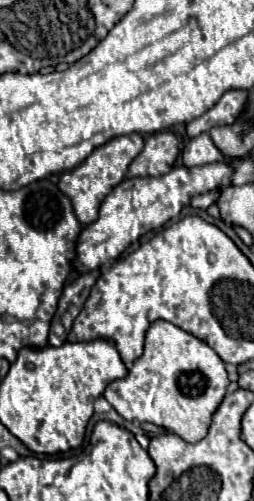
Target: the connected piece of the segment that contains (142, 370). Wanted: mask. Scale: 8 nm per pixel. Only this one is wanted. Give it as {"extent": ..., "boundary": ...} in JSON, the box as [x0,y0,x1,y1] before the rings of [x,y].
{"extent":[104,320,228,442],"boundary":[[[156,320],[146,332],[144,354],[126,378],[108,384],[104,398],[126,420],[152,422],[186,442],[198,442],[208,434],[212,414],[218,410],[228,384],[224,362],[206,342],[166,320]]]}

